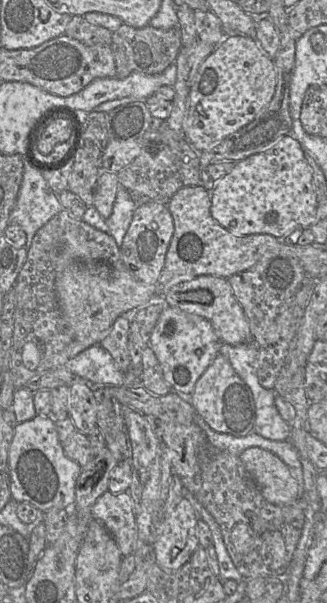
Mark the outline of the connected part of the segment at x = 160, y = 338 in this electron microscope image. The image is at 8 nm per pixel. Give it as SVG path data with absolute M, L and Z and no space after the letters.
M170 306L163 309L149 343L172 392L189 399L196 382L214 361L222 344L209 320Z

